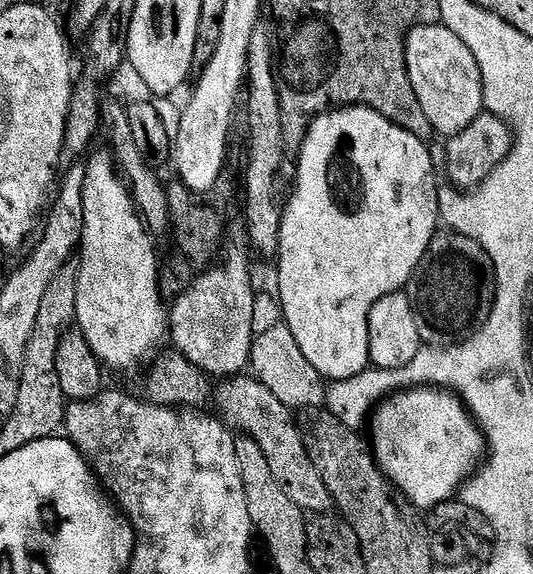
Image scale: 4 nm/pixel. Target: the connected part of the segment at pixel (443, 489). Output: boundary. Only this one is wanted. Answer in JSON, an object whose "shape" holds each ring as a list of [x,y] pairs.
{"shape":[[[416,386],[390,393],[379,401],[370,417],[369,426],[370,424],[370,447],[379,471],[390,480],[397,493],[420,510],[430,510],[435,505],[452,499],[467,477],[480,467],[485,456],[483,432],[467,411],[466,404],[446,388]]]}

